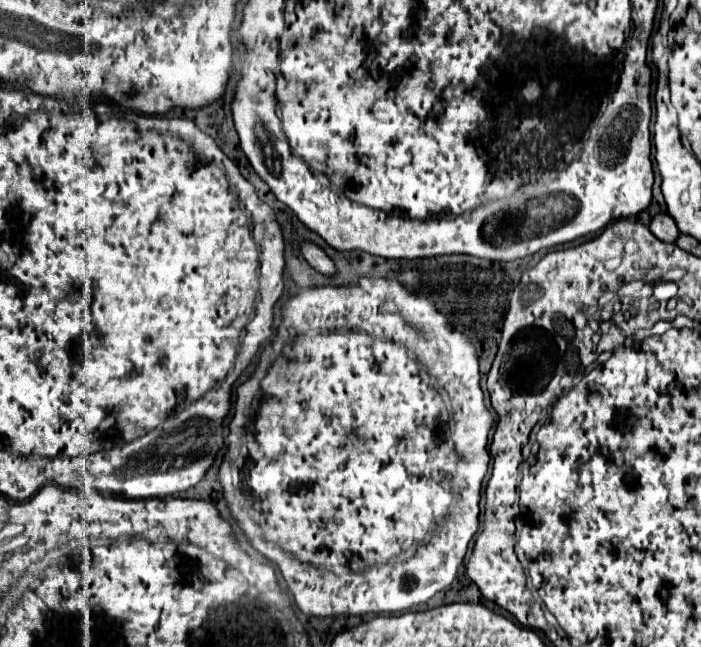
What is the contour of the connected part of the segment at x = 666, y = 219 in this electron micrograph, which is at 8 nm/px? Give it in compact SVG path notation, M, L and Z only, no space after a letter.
M664 212L652 216L648 228L652 230L652 234L656 238L660 238L664 242L674 242L678 238L678 234L680 234L678 228L676 228L676 224L674 224L674 220L668 214L664 214Z

